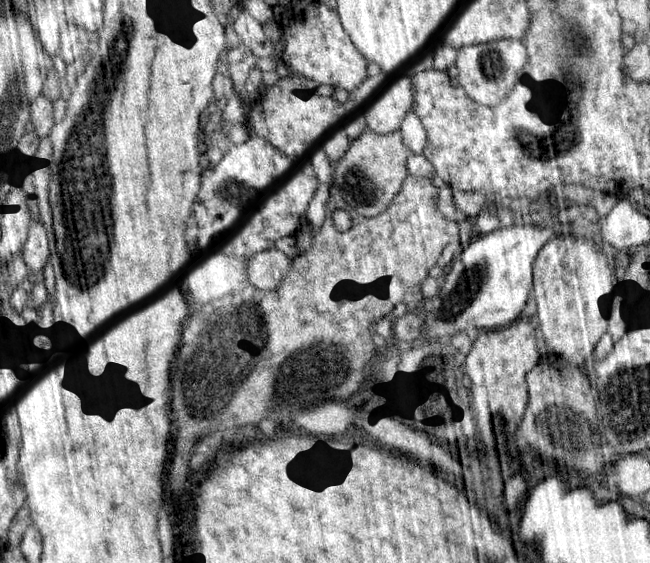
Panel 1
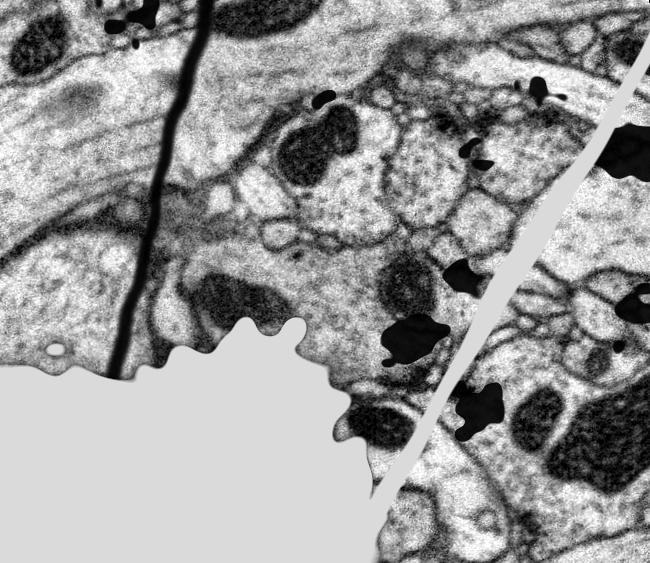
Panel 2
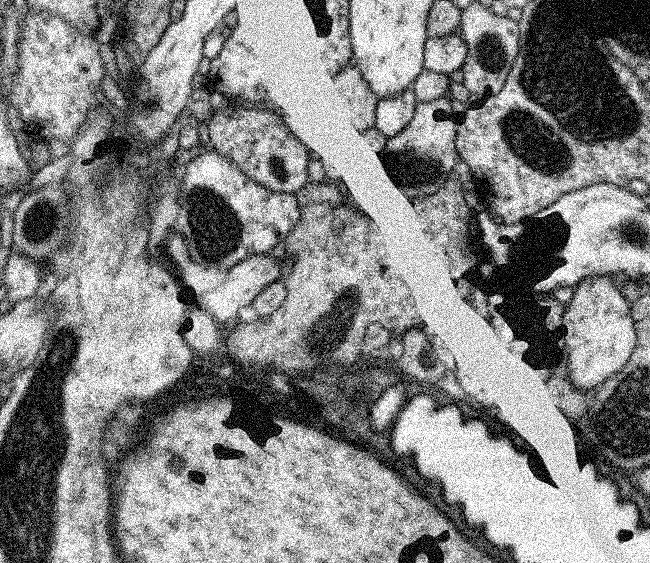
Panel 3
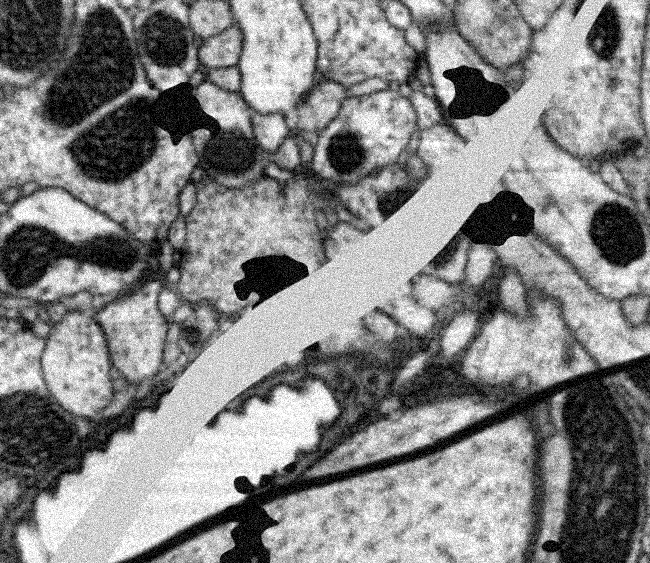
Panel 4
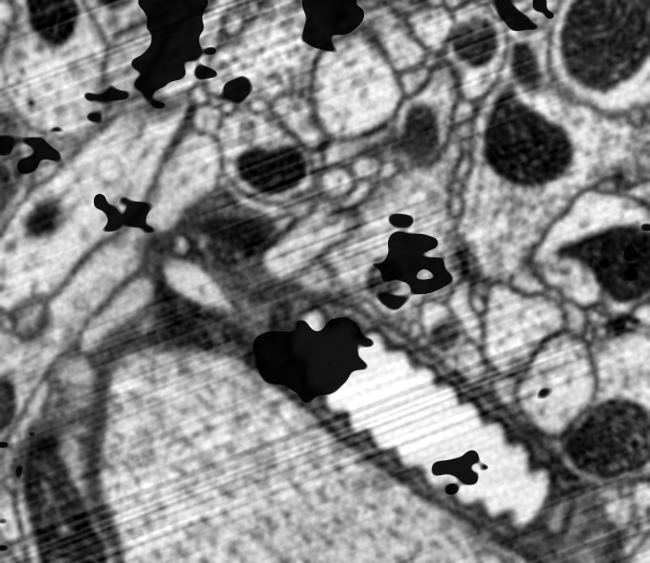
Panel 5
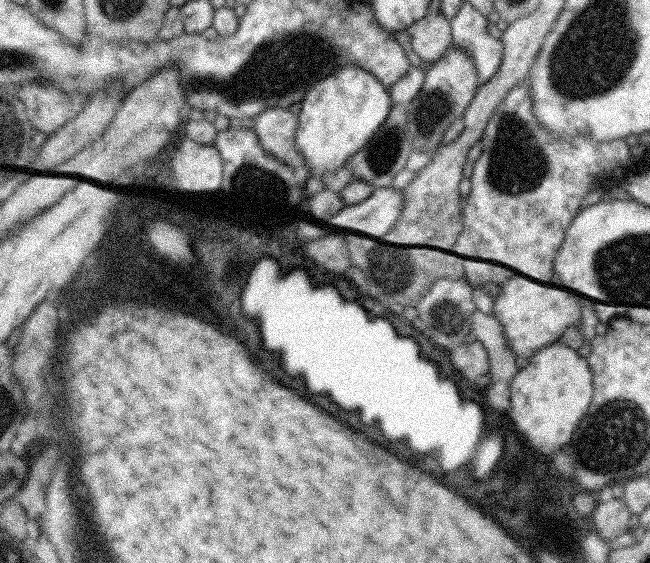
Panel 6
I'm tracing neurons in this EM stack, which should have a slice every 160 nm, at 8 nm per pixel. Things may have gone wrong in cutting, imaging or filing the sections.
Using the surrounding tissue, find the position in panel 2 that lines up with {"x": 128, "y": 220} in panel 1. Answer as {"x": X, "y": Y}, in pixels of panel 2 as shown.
{"x": 281, "y": 49}

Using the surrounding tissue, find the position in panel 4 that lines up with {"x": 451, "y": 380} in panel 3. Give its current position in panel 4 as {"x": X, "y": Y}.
{"x": 172, "y": 366}

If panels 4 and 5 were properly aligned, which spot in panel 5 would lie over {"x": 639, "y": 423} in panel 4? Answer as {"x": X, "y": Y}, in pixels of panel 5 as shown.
{"x": 14, "y": 427}

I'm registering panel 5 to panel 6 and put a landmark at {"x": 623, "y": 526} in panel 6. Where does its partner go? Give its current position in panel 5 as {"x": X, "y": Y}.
{"x": 622, "y": 532}

